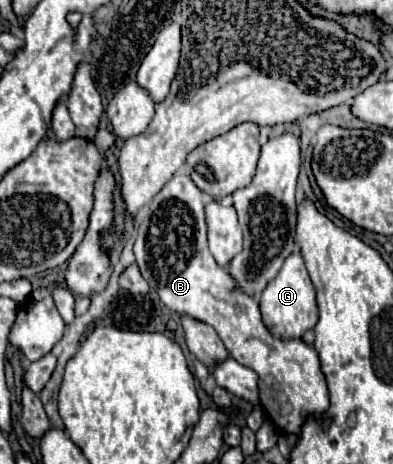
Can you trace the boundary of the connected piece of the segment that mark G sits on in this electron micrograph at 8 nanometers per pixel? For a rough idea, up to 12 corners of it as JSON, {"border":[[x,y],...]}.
{"border":[[297,249],[259,309],[277,339],[317,323],[315,287]]}

